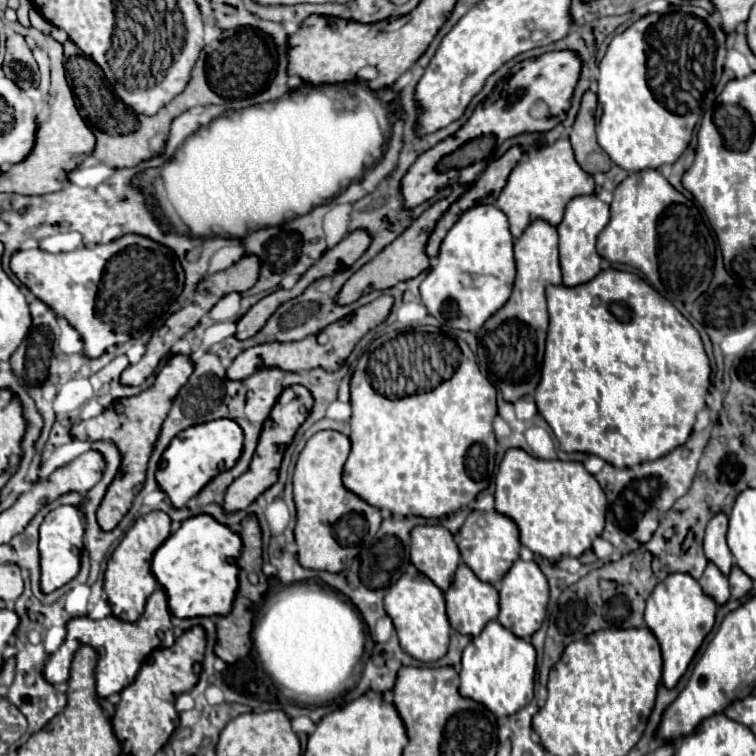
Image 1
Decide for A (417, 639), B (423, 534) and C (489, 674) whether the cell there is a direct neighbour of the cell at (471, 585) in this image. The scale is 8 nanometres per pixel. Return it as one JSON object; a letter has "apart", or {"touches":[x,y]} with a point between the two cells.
{"A":{"touches":[445,607]},"B":{"touches":[453,577]},"C":{"touches":[483,628]}}

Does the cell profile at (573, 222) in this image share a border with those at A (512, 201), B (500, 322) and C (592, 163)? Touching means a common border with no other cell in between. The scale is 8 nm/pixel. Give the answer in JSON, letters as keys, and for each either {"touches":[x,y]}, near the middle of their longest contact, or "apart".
{"A":{"touches":[570,200]},"B":{"touches":[558,255]},"C":"apart"}

